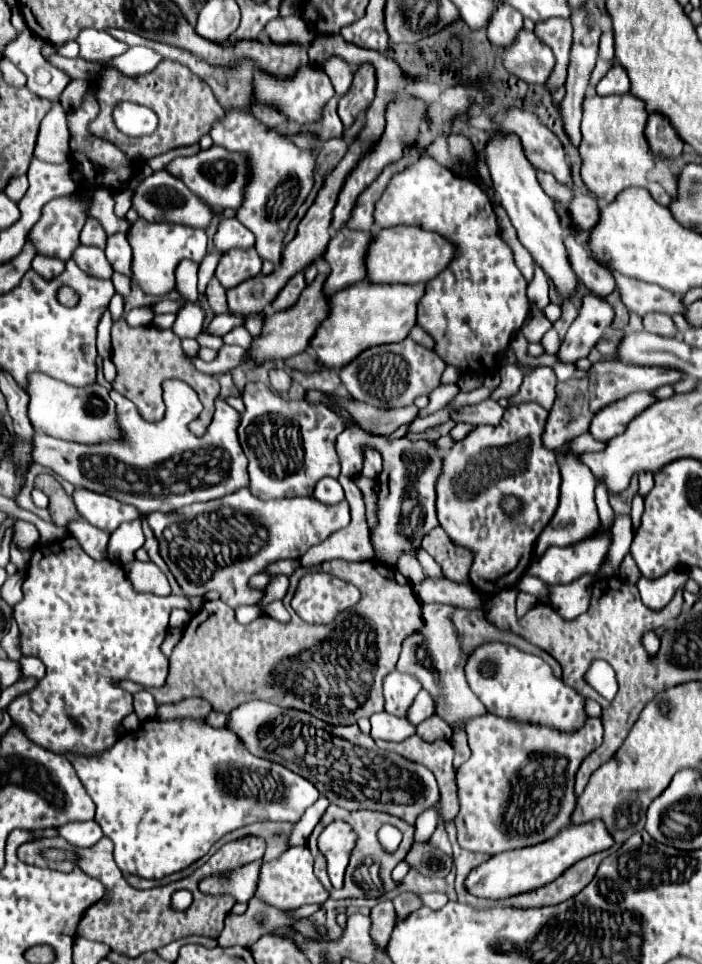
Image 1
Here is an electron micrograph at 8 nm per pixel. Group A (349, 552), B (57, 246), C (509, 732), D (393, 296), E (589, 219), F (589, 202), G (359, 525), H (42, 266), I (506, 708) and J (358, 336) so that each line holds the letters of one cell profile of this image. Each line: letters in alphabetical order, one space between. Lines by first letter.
A G
B
C
D J
E F
H
I

